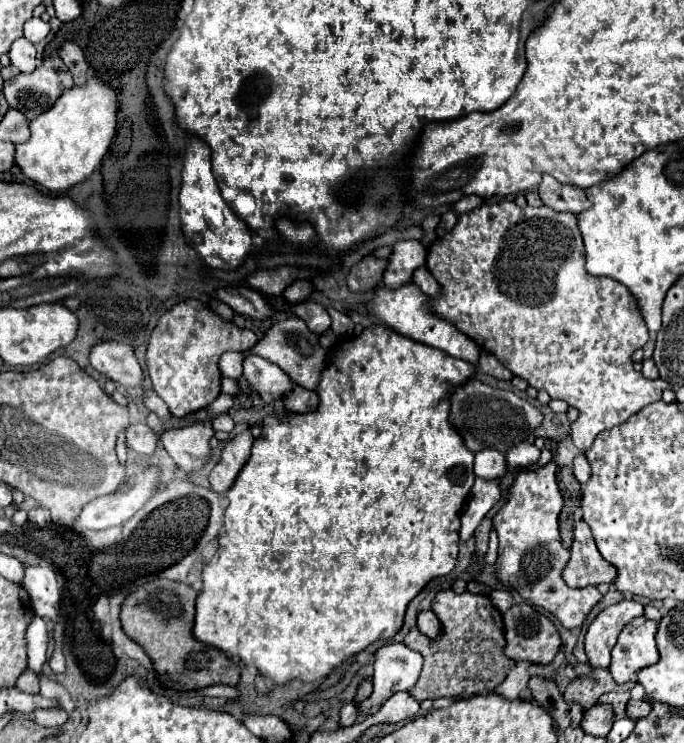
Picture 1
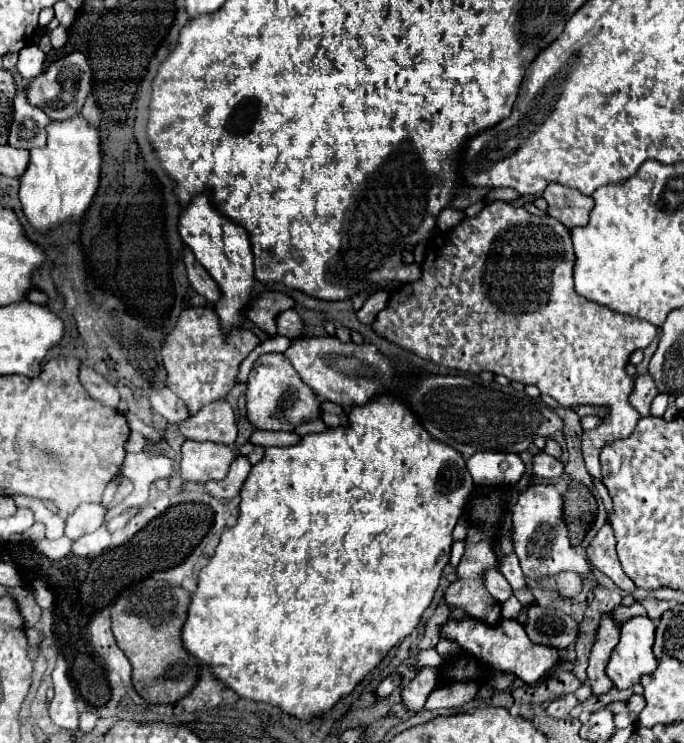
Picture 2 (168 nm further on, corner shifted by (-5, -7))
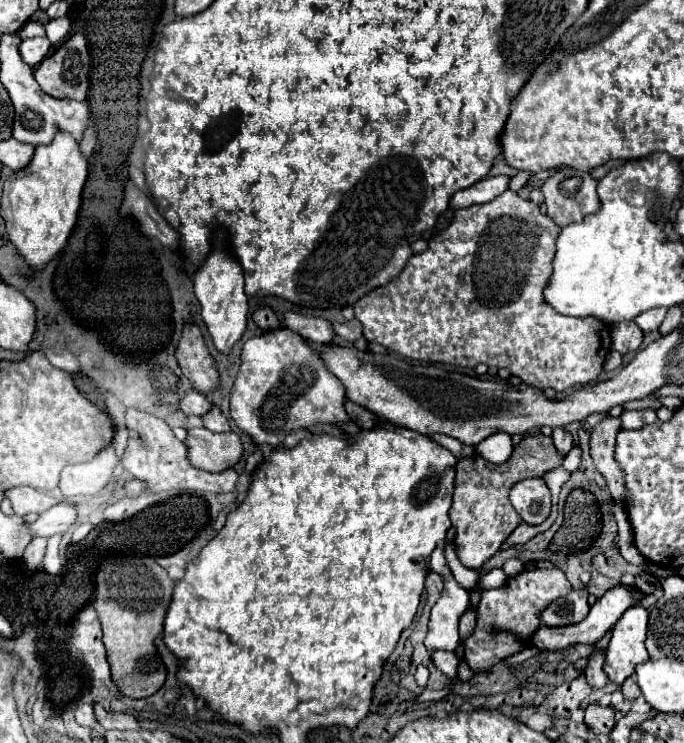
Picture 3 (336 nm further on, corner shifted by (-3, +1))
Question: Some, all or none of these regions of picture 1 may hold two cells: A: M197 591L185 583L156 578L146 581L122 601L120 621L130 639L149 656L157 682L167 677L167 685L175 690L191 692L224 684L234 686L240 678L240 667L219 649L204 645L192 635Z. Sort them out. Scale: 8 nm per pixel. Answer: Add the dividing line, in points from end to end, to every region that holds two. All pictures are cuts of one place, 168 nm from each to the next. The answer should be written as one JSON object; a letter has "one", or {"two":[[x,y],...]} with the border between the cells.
{"A":"one"}

